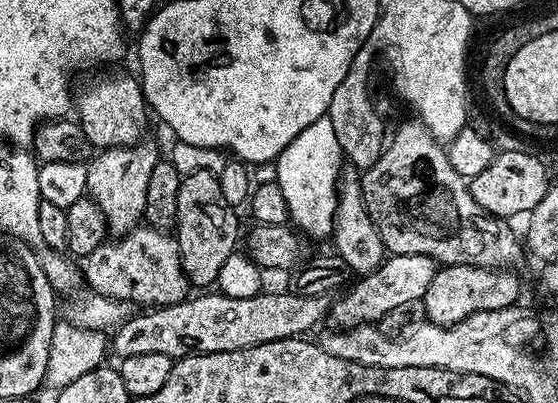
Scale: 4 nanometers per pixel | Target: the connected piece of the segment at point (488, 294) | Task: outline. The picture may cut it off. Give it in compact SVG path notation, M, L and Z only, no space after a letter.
M444 265L437 270L435 278L429 284L427 293L422 297L426 308L426 319L431 325L451 326L468 319L468 315L476 315L480 311L500 311L510 306L517 306L518 277L510 269L481 269L471 265Z

